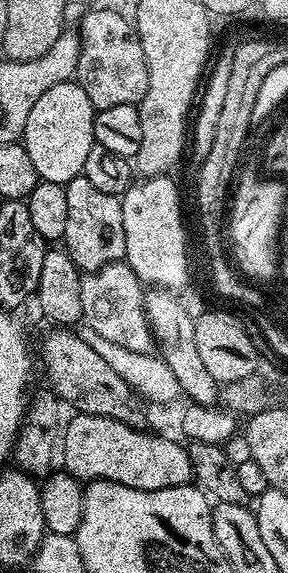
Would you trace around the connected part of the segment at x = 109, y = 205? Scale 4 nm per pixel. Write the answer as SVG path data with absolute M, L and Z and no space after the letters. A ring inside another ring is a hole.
M82 174L65 185L67 190L67 230L63 247L82 273L97 272L108 264L124 261L127 238L123 234L123 210L118 197L103 194Z

